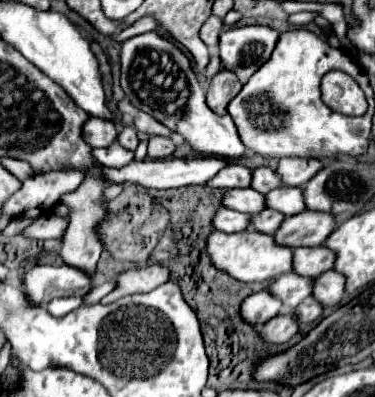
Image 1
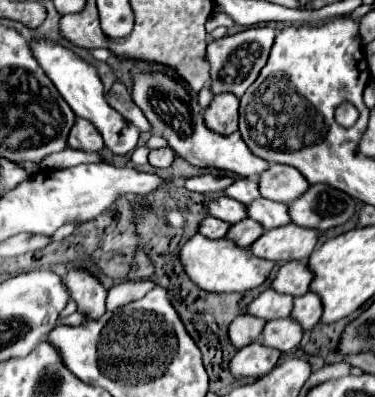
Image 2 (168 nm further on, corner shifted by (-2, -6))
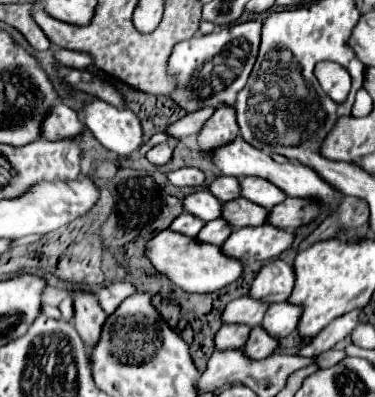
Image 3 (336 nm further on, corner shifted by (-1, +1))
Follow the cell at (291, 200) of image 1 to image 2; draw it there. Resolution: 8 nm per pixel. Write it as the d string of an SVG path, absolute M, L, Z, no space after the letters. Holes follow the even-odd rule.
M257 198L255 202L251 202L247 206L247 214L249 214L249 218L257 220L265 230L291 224L289 206L283 202L267 200L267 198Z

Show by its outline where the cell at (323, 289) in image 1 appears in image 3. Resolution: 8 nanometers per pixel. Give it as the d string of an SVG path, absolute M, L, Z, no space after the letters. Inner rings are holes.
M278 303L278 305L270 305L260 327L266 329L266 333L270 337L276 337L276 339L282 339L282 337L288 337L296 325L298 325L298 317L300 317L300 311L296 305L290 305L290 303Z

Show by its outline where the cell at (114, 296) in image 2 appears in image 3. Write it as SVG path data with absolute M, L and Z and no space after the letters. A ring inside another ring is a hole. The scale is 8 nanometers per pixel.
M124 281L124 283L112 283L112 285L102 287L96 297L98 297L100 307L102 307L108 315L112 315L112 313L118 309L118 305L120 305L126 297L130 297L132 293L134 293L134 287Z

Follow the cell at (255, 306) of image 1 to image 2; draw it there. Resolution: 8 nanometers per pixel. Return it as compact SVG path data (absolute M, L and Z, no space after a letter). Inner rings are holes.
M239 314L229 326L229 338L231 338L233 346L243 348L243 346L255 342L261 336L265 324L267 324L267 320L257 318L253 314Z

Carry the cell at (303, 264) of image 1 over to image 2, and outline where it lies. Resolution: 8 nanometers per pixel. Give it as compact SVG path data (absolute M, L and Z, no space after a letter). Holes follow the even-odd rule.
M287 262L279 268L271 288L279 292L287 292L291 296L303 296L309 290L313 278L315 272L305 262Z

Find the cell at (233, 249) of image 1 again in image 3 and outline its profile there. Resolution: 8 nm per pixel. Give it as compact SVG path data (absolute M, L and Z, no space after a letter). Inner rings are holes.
M166 229L148 241L144 251L150 263L154 265L154 269L158 269L158 273L166 275L176 287L188 293L220 291L222 287L234 283L242 275L242 263L230 257L222 257L222 251L218 245L208 245L208 243L202 245L190 237L182 237Z

